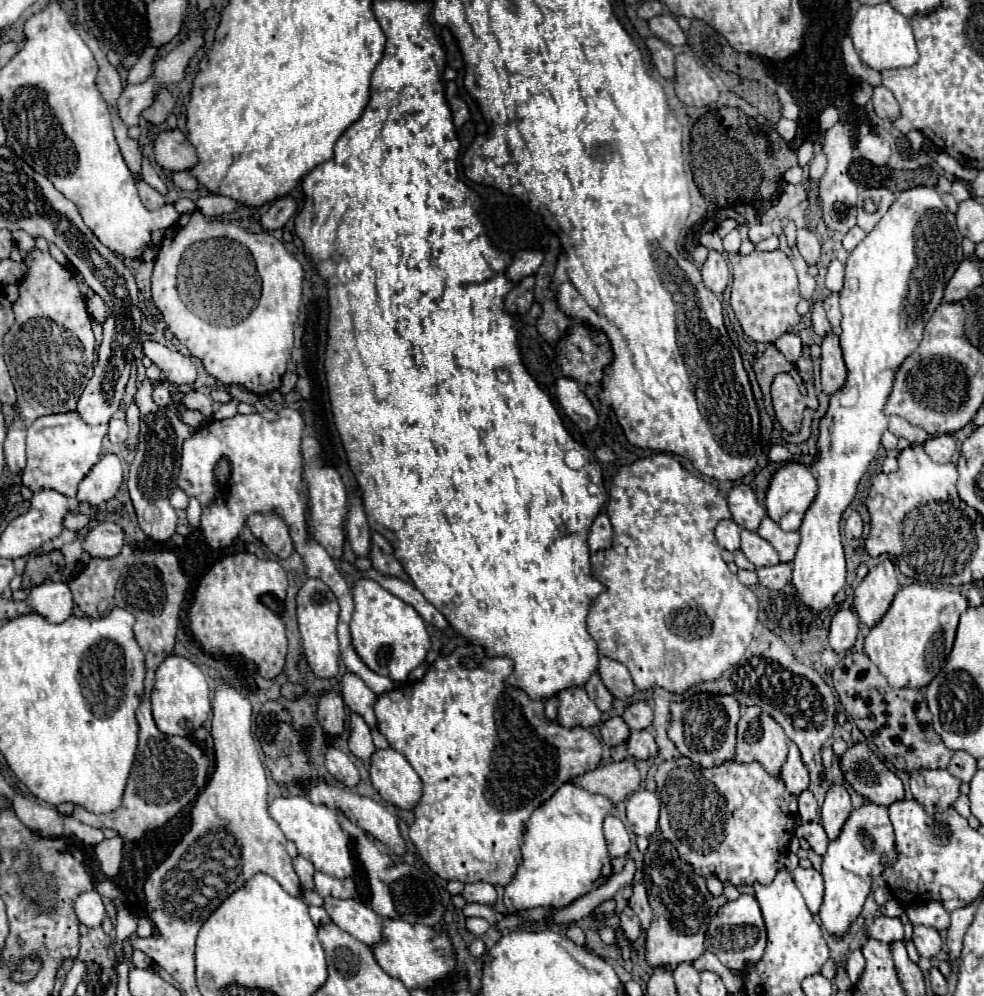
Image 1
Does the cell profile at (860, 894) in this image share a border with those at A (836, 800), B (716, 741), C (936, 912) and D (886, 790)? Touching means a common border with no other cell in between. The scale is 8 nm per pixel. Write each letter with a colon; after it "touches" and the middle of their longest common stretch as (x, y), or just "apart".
A: touches (842, 826)
B: apart
C: apart
D: touches (877, 804)

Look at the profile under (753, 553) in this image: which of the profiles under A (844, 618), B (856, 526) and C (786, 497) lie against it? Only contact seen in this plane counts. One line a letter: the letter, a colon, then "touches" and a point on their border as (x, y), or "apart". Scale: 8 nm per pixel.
A: apart
B: apart
C: apart

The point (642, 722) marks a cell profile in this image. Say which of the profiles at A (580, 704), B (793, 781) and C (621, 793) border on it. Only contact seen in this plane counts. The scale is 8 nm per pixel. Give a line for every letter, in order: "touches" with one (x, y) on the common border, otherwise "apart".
A: apart
B: apart
C: apart

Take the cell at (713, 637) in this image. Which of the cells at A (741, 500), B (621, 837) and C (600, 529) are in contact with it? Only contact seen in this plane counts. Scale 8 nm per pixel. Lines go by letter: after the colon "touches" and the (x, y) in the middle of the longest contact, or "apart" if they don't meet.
A: touches (728, 506)
B: apart
C: touches (612, 533)

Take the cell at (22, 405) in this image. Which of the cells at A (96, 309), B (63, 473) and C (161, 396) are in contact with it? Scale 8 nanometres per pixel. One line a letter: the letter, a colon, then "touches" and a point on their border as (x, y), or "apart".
A: touches (87, 311)
B: touches (28, 428)
C: apart

